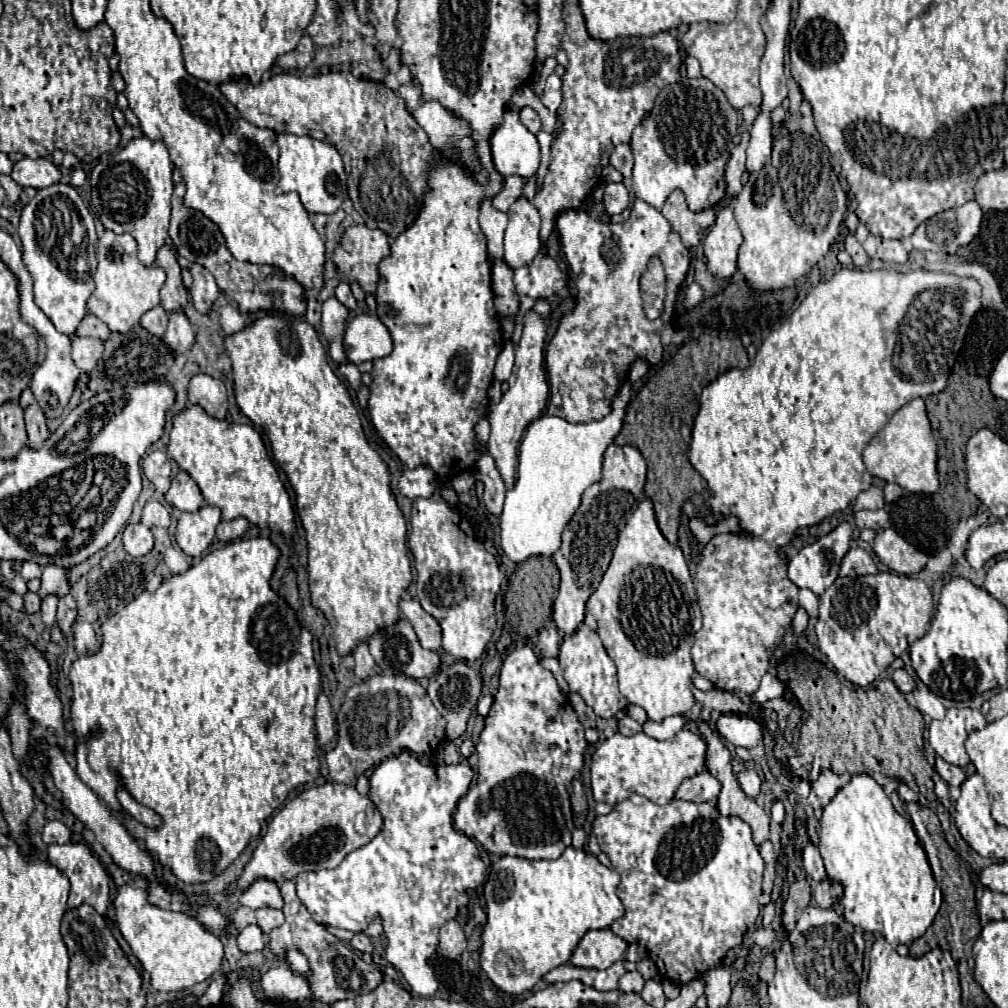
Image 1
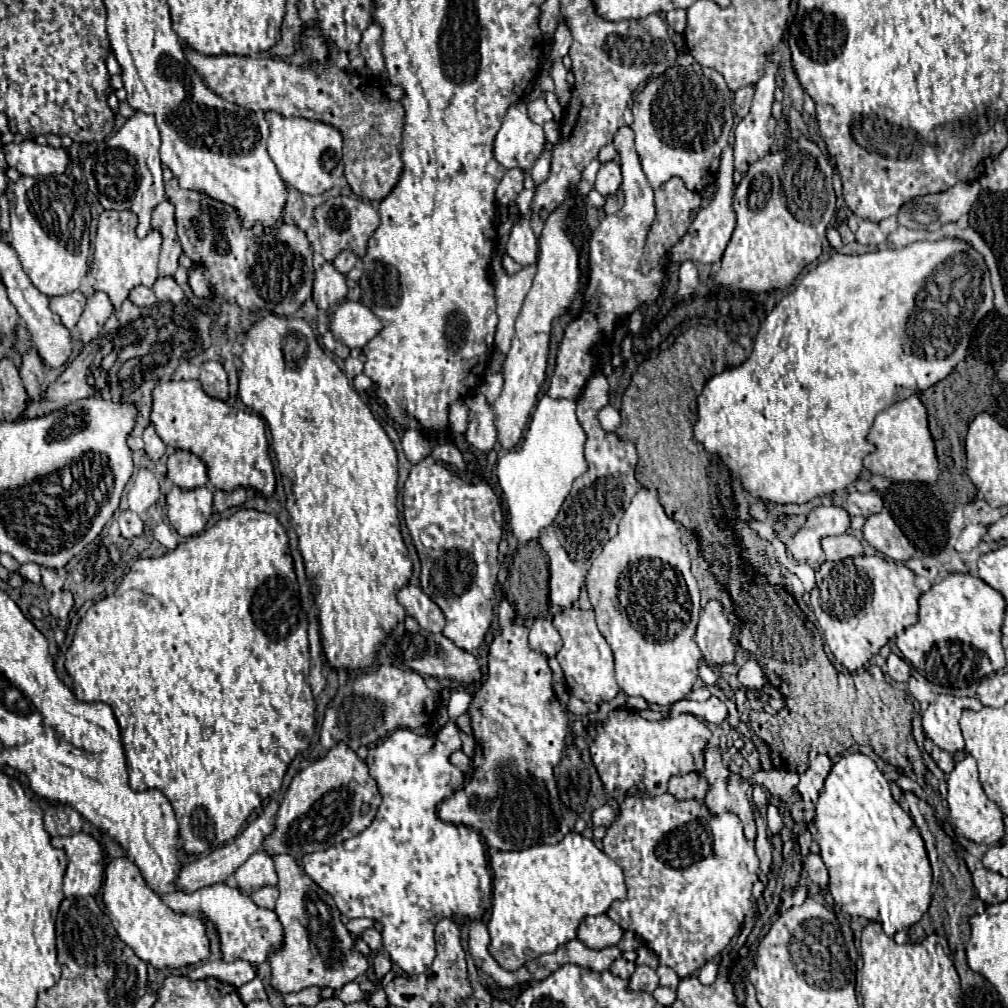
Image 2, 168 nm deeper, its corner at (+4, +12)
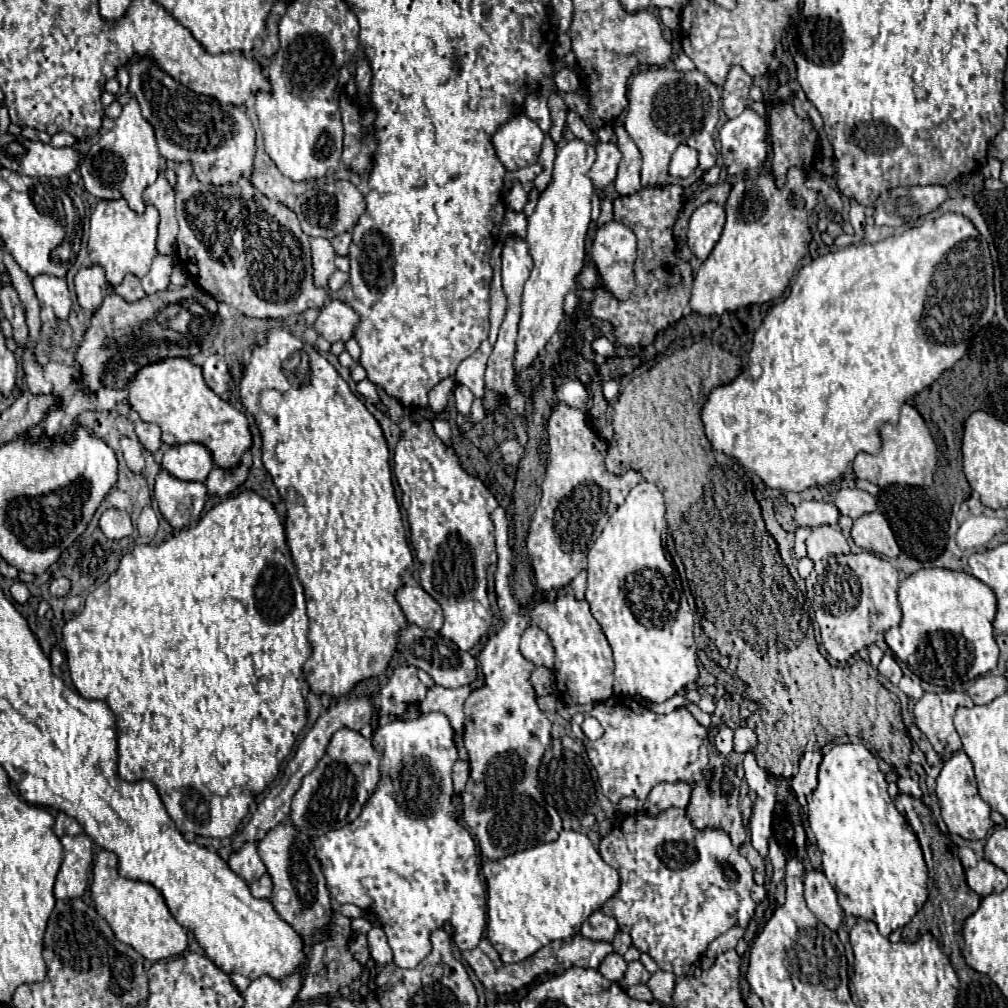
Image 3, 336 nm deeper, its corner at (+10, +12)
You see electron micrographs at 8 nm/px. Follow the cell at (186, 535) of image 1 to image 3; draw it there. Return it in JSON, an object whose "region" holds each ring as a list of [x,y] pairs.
{"region":[[[159,470],[153,496],[165,520],[173,528],[185,528],[197,524],[201,518],[207,488],[203,482],[185,482],[171,476],[167,470]]]}

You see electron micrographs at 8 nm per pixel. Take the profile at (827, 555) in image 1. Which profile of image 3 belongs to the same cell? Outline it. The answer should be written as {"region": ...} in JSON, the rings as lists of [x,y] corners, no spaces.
{"region":[[[803,500],[795,508],[795,524],[797,526],[835,526],[839,518],[839,510],[829,502],[817,502],[817,500]]]}

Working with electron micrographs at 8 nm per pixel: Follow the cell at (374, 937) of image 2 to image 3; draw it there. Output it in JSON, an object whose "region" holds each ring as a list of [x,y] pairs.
{"region":[[[371,928],[369,934],[367,934],[367,938],[369,938],[371,956],[373,956],[373,960],[379,966],[383,966],[383,964],[387,964],[387,962],[393,960],[393,952],[391,952],[391,948],[387,944],[387,936],[385,936],[385,932],[381,928]]]}

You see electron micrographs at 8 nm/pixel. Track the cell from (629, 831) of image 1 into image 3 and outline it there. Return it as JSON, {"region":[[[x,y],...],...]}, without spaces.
{"region":[[[669,808],[659,816],[629,814],[601,840],[601,858],[619,872],[621,888],[603,904],[603,912],[613,916],[621,932],[627,932],[639,952],[649,952],[661,970],[683,976],[705,954],[707,946],[733,926],[747,928],[755,902],[749,896],[753,886],[753,868],[745,856],[731,844],[723,830],[697,830],[691,826],[685,810]]]}

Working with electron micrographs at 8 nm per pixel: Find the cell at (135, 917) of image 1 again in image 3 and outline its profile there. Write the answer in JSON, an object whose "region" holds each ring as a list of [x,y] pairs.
{"region":[[[101,850],[95,856],[91,898],[95,902],[95,910],[107,920],[117,940],[133,946],[143,958],[157,962],[181,954],[187,948],[187,932],[171,916],[163,894],[149,882],[121,878],[117,874],[117,856],[109,850]]]}

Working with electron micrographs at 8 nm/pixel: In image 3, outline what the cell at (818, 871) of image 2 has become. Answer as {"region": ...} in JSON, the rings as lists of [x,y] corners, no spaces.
{"region":[[[809,872],[805,876],[805,900],[809,910],[821,920],[827,928],[839,930],[843,922],[843,910],[837,902],[837,894],[823,872]]]}

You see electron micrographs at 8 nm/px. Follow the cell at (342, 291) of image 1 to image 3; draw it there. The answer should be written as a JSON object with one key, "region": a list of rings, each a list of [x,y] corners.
{"region":[[[343,232],[341,236],[335,236],[335,238],[331,240],[331,244],[333,244],[333,248],[335,248],[335,252],[337,252],[339,256],[347,256],[349,244],[351,244],[351,232]]]}

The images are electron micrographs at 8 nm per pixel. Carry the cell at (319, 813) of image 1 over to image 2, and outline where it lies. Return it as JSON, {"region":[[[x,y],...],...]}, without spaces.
{"region":[[[339,742],[335,748],[331,748],[323,758],[319,758],[315,764],[303,768],[295,778],[291,780],[283,802],[279,804],[279,810],[275,814],[275,830],[263,840],[263,850],[269,856],[277,854],[289,854],[297,860],[303,858],[309,852],[327,850],[331,846],[341,844],[343,840],[363,832],[373,820],[381,806],[381,794],[377,790],[375,780],[369,776],[367,764],[357,758],[357,754],[343,742]]]}

